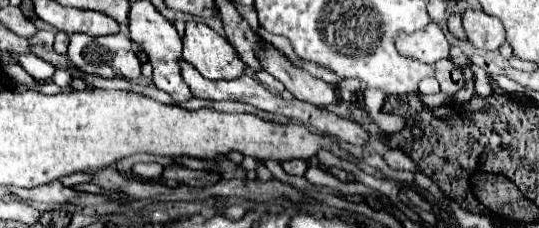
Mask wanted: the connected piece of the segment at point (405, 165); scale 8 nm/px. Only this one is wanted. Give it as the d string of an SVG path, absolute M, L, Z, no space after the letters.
M388 149L386 155L384 155L384 161L392 169L404 169L404 171L416 173L416 163L404 151L400 151L400 149Z

